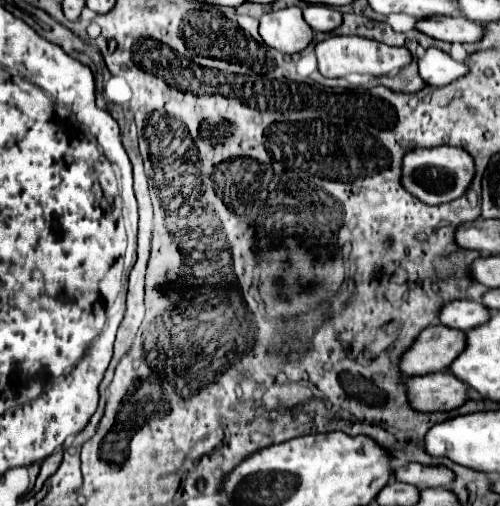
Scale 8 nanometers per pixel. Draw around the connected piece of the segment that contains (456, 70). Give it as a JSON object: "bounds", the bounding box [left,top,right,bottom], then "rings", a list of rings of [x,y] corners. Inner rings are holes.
{"bounds":[418,49,470,87],"rings":[[[426,49],[426,53],[420,57],[418,61],[418,71],[420,77],[434,87],[444,87],[464,75],[468,75],[470,67],[466,63],[454,61],[448,53],[440,51],[440,49]]]}

